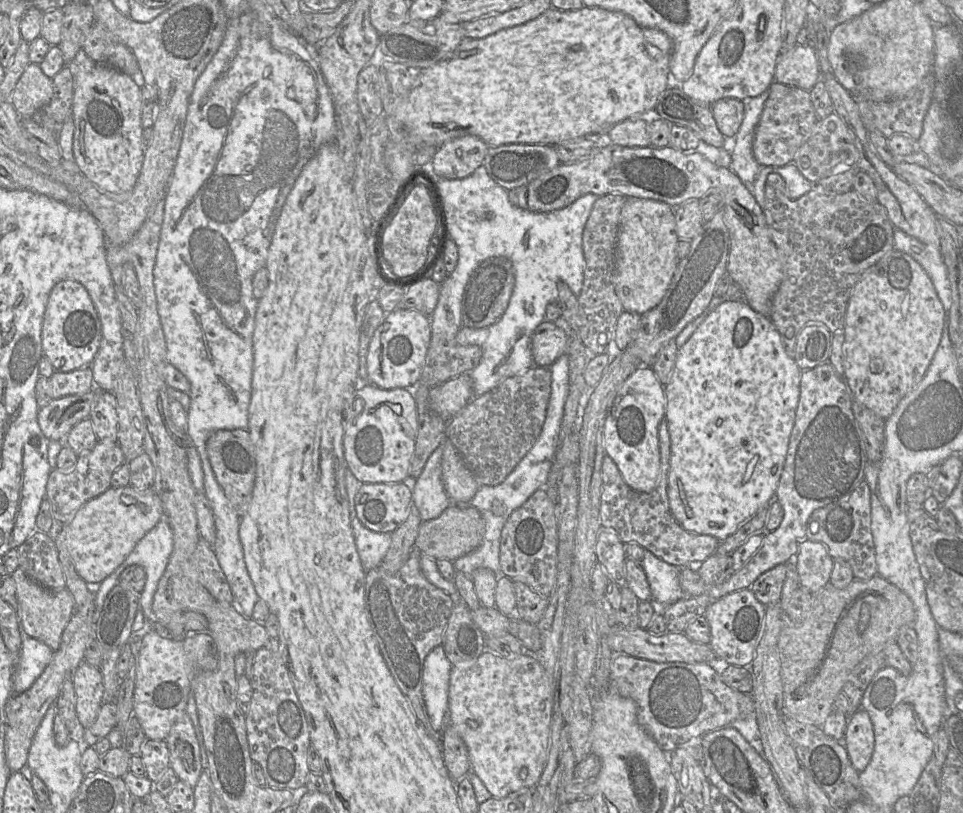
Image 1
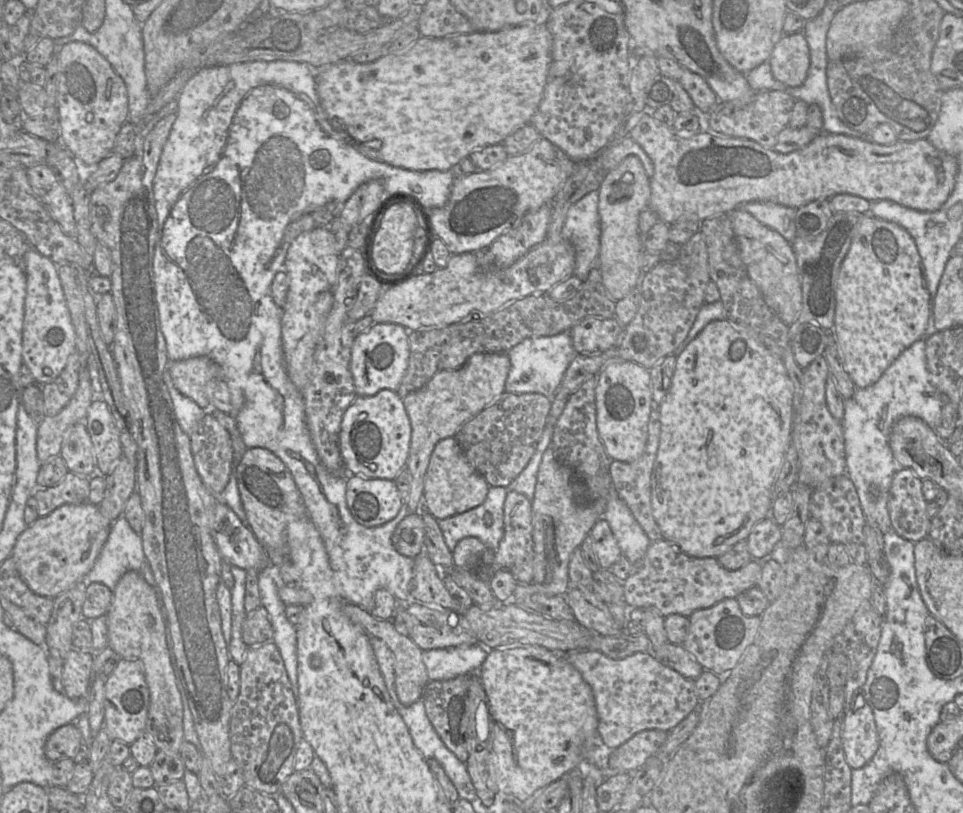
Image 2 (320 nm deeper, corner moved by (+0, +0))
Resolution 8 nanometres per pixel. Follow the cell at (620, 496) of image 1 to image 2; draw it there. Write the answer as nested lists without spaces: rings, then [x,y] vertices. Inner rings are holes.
[[[653,406],[648,422],[648,440],[643,454],[635,461],[626,463],[612,460],[610,476],[612,486],[617,495],[626,503],[633,516],[640,524],[651,541],[663,539],[661,530],[656,523],[651,505],[651,477],[657,458],[661,438],[661,411],[660,406]]]

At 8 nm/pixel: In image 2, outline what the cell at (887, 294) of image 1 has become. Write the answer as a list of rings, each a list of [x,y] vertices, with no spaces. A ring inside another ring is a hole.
[[[863,214],[856,226],[850,249],[845,256],[836,282],[835,324],[831,334],[836,337],[845,369],[856,388],[875,384],[893,361],[927,328],[930,293],[925,270],[913,238],[897,224]]]

